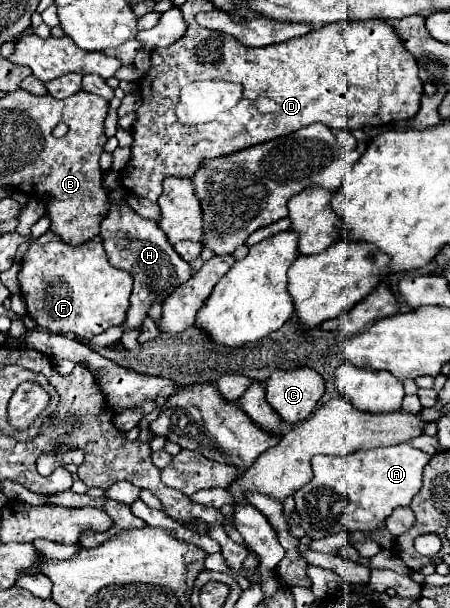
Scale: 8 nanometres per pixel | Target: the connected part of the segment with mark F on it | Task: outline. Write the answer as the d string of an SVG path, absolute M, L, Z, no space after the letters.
M52 231L44 233L22 255L18 281L28 315L50 333L74 333L90 339L114 325L122 325L130 307L132 275L108 263L98 235L90 243L72 247Z

